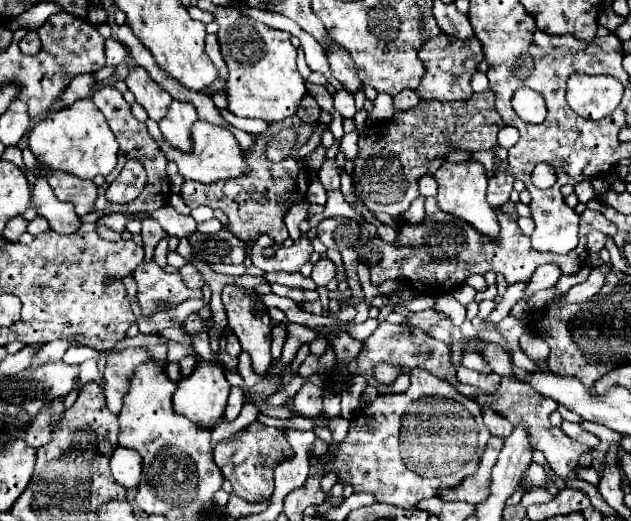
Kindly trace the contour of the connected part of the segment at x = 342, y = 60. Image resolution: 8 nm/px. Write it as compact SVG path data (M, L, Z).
M332 42L332 46L326 50L326 56L328 56L334 78L342 84L342 88L348 94L356 94L358 90L362 90L362 82L354 70L354 62L350 60L350 54L346 54L344 48L340 48Z

